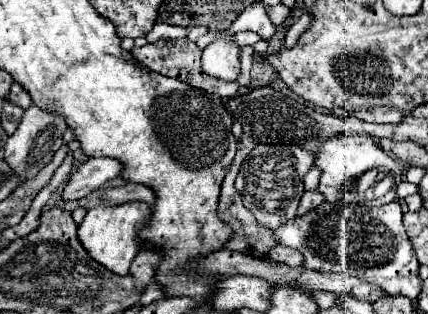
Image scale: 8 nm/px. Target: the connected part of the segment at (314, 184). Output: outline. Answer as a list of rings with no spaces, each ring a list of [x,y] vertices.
[[[310,167],[310,171],[304,175],[304,189],[306,191],[318,189],[318,179],[320,179],[320,169],[318,167]]]

